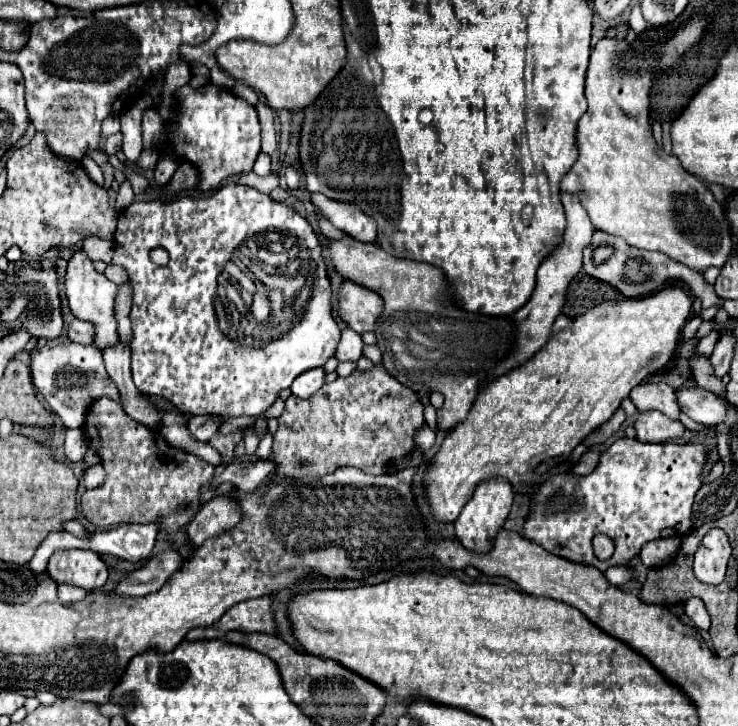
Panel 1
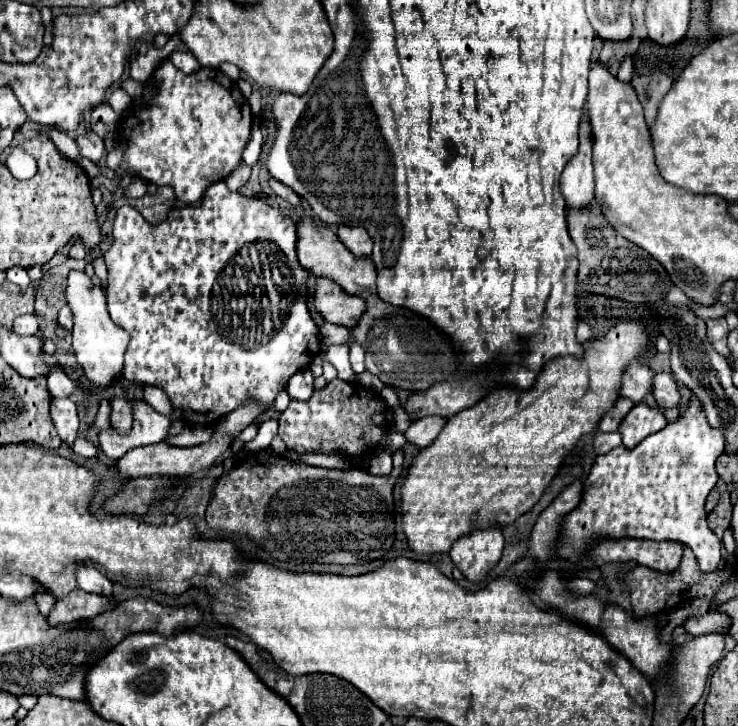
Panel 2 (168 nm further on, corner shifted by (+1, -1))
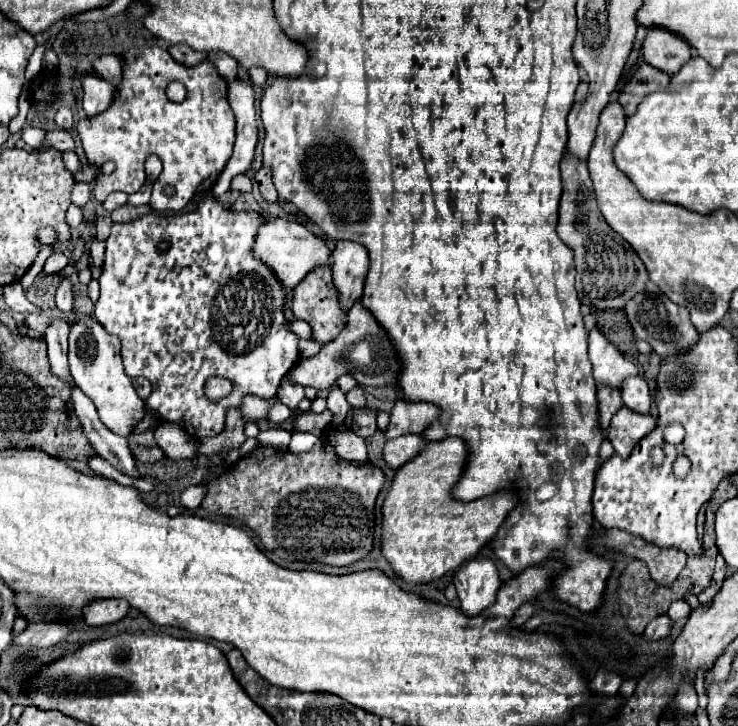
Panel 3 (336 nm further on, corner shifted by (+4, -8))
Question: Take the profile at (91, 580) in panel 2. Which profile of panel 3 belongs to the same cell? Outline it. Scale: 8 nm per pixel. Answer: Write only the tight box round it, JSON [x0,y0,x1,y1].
[85,600,129,626]

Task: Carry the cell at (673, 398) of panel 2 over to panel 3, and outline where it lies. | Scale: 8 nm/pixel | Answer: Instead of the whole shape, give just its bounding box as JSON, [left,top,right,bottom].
[621,376,651,414]

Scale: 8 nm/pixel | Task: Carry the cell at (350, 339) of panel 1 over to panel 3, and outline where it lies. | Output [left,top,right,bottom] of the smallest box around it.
[327,388,368,464]

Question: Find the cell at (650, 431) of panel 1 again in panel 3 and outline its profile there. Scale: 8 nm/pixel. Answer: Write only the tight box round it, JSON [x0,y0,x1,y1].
[607,406,657,458]

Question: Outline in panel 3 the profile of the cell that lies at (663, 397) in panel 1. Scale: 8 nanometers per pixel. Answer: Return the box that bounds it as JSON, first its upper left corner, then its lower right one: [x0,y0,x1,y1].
[589,328,637,388]

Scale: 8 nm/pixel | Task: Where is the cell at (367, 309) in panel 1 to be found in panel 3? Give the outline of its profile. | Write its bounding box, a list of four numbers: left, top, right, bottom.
[289,262,347,344]

